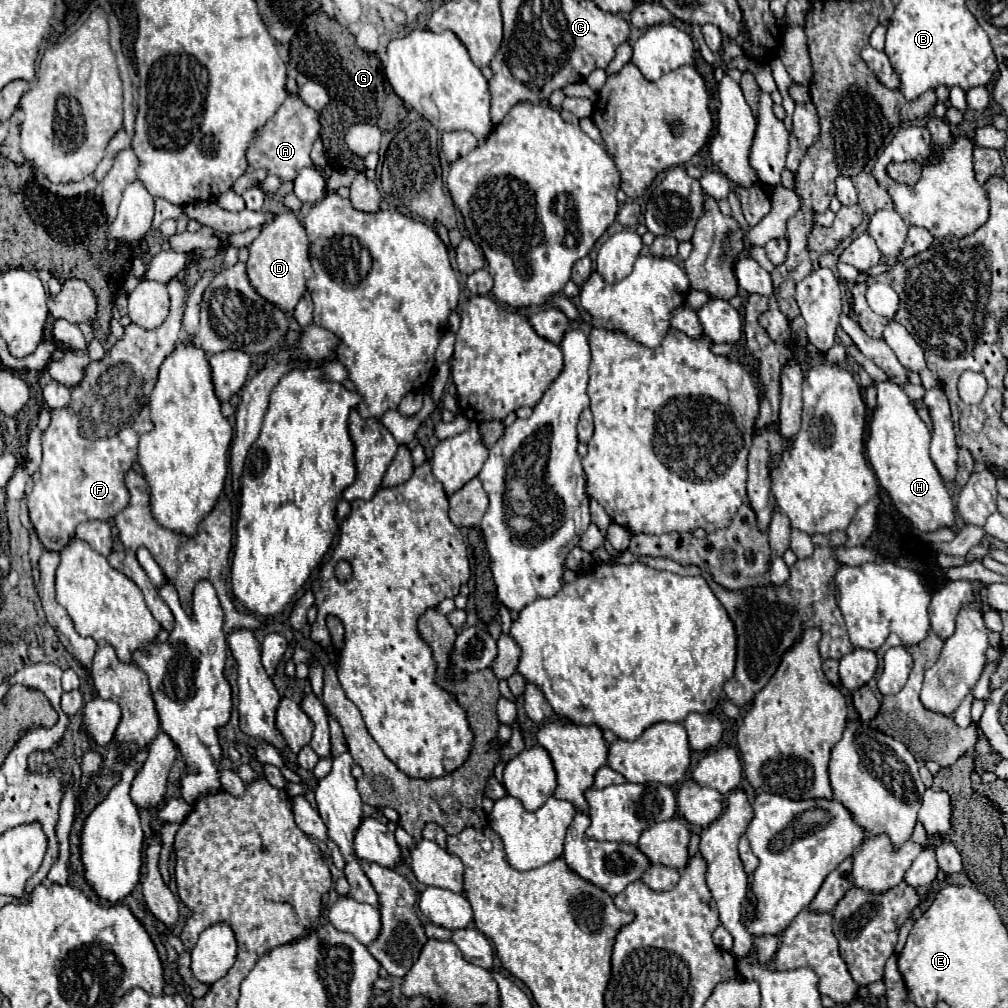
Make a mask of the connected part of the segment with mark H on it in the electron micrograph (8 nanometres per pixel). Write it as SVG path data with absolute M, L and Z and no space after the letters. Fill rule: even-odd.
M878 382L878 396L876 396L876 408L872 412L872 420L870 420L870 436L866 440L866 458L872 466L872 470L876 472L876 478L880 482L880 486L890 494L890 498L894 500L894 506L910 520L910 524L914 528L918 528L920 532L934 532L938 528L952 528L956 524L956 514L954 514L954 504L952 498L936 470L936 466L932 464L930 456L928 456L928 448L930 448L930 430L928 426L922 422L922 418L918 416L912 400L908 398L908 394L904 392L902 386L894 384L894 382Z

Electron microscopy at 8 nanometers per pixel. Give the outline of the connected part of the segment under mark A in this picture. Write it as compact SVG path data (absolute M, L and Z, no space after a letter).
M288 96L286 102L266 122L266 126L260 130L258 138L248 148L248 164L256 170L266 168L268 174L280 176L282 182L294 180L302 168L312 166L310 150L312 150L314 140L318 138L318 132L320 132L318 114L312 108L308 108L298 96Z

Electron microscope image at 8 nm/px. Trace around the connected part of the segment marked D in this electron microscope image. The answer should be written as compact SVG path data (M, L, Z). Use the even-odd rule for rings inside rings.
M284 212L276 216L270 224L266 224L260 236L250 244L250 258L246 262L248 278L256 292L264 296L268 302L280 306L286 312L296 308L298 300L306 290L306 280L314 276L310 266L310 240L304 232L302 222L294 212Z

